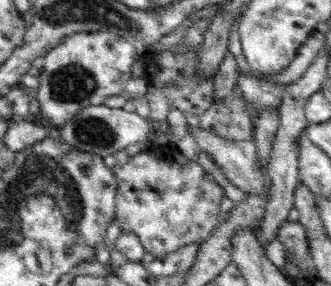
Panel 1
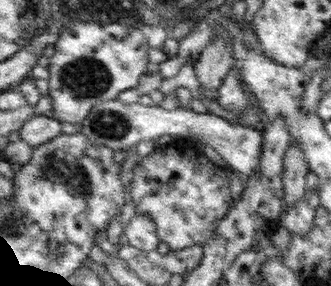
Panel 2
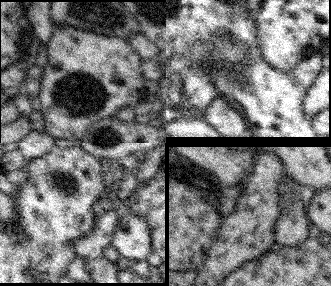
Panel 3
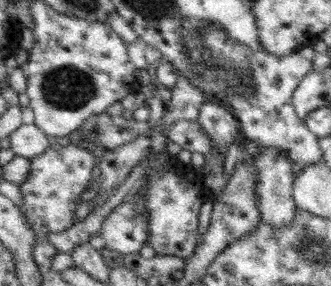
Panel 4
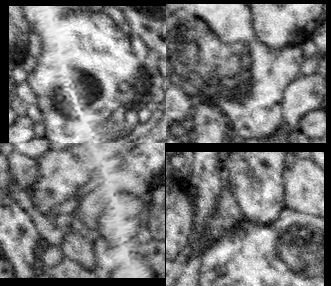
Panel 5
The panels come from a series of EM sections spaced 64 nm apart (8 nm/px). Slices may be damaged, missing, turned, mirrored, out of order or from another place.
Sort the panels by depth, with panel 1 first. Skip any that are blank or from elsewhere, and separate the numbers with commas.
1, 2, 3, 4, 5

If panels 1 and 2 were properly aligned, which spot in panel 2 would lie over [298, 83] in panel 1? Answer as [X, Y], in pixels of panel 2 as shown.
[312, 76]

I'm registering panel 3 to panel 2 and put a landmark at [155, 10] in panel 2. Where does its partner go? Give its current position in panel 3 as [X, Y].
[152, 26]

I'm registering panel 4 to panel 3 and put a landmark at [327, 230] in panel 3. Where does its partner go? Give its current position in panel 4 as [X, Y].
[317, 215]

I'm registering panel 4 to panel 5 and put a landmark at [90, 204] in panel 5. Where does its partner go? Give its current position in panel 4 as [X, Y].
[89, 207]

